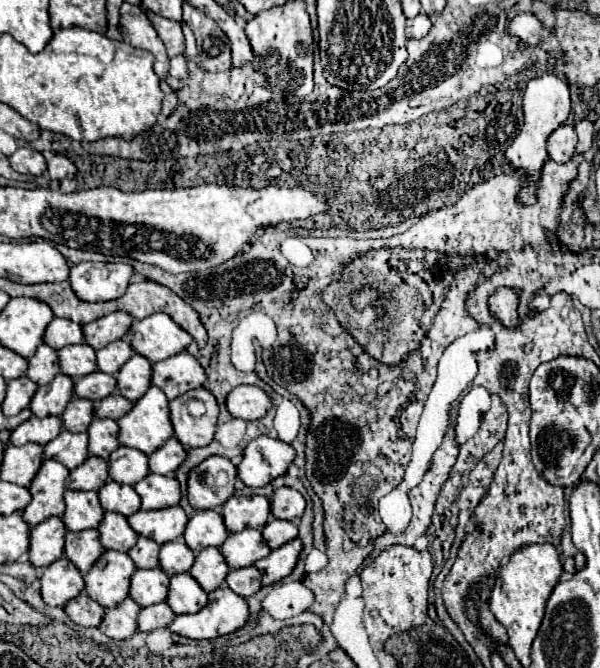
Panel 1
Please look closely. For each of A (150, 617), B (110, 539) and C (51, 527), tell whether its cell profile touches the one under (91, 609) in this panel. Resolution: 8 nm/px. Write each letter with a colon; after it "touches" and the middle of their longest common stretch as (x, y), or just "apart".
A: apart
B: apart
C: apart

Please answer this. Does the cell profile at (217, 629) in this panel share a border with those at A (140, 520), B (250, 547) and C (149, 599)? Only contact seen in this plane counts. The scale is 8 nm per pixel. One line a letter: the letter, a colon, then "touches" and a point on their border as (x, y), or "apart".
A: apart
B: apart
C: apart

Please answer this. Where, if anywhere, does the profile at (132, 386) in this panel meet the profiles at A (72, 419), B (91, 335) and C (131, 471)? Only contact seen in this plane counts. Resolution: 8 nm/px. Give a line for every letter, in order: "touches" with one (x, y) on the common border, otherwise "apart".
A: apart
B: apart
C: apart

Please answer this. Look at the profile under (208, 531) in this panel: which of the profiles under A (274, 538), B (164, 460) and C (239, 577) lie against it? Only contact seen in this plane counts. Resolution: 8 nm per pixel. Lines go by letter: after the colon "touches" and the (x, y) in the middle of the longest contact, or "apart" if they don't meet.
A: apart
B: apart
C: apart

